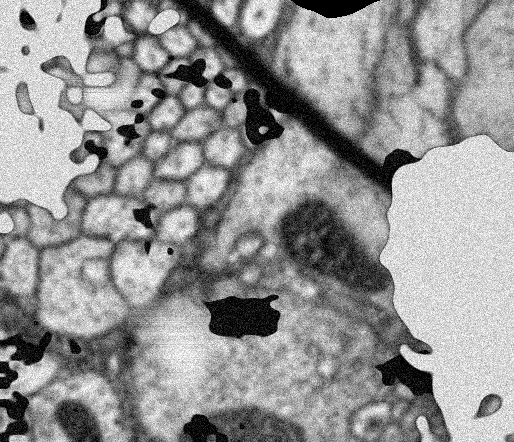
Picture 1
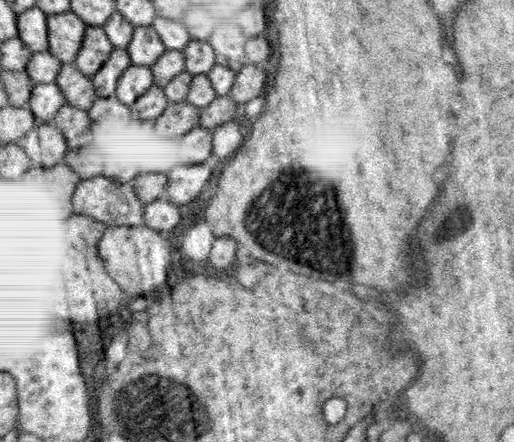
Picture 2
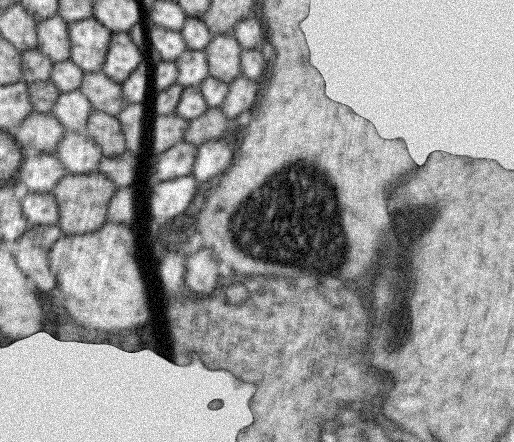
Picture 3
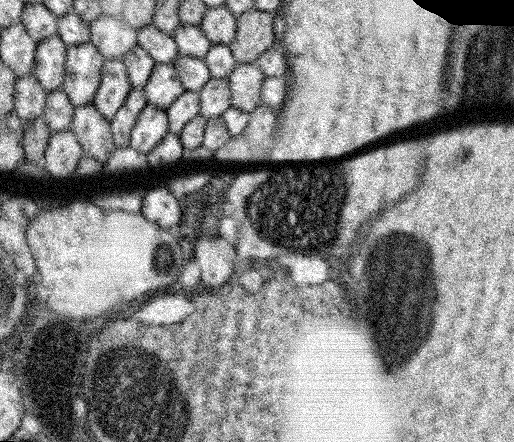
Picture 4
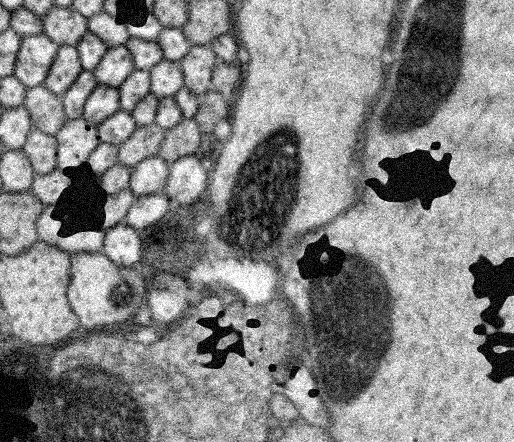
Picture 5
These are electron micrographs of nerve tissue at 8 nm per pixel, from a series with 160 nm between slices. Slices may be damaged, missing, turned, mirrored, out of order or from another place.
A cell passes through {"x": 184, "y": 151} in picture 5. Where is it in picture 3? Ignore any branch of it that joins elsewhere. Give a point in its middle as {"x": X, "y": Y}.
{"x": 210, "y": 127}

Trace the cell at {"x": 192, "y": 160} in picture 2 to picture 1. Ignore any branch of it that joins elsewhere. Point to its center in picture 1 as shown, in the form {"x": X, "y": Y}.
{"x": 223, "y": 148}

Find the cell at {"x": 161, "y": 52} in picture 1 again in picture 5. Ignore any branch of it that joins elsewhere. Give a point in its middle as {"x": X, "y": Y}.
{"x": 118, "y": 66}

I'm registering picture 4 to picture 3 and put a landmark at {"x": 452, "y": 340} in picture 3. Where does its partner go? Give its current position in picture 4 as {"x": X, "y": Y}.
{"x": 460, "y": 373}

